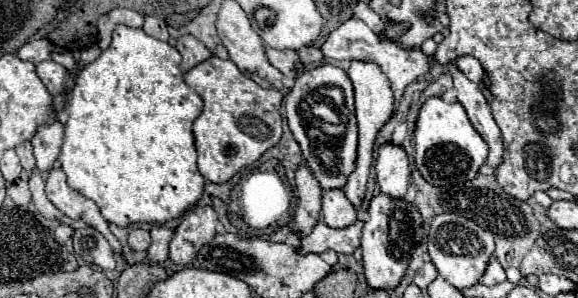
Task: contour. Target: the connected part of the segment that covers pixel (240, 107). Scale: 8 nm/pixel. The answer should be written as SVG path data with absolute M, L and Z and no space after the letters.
M218 56L194 66L184 80L204 100L204 110L194 122L194 138L198 150L200 174L216 184L228 182L238 170L254 164L268 148L282 138L282 92L260 88L252 78L244 76L232 60Z

